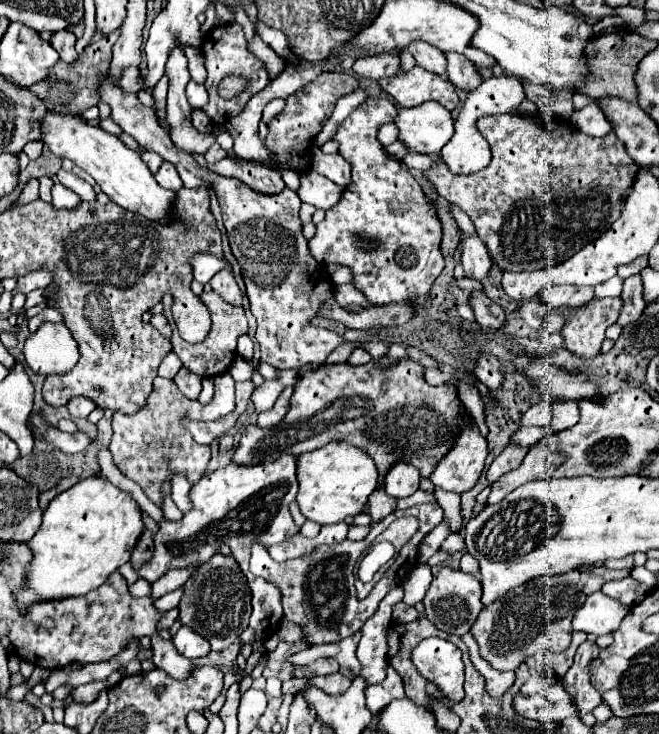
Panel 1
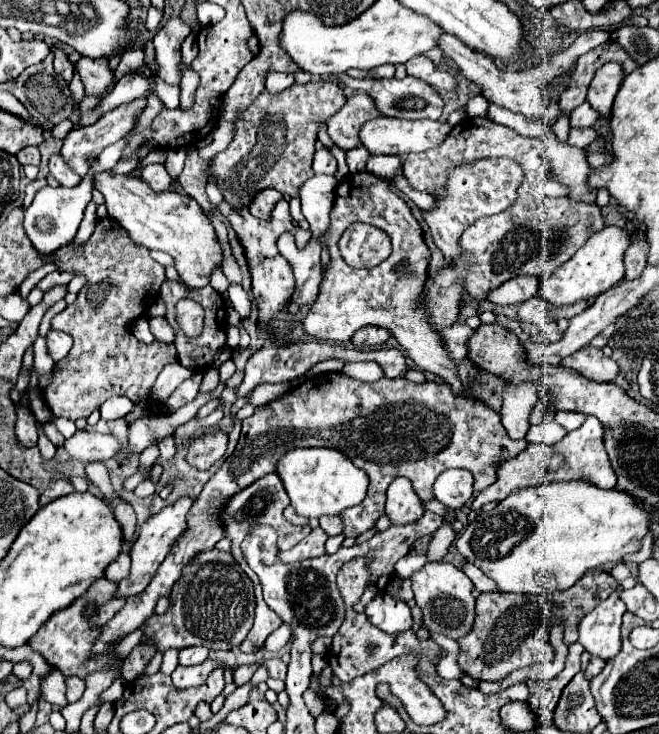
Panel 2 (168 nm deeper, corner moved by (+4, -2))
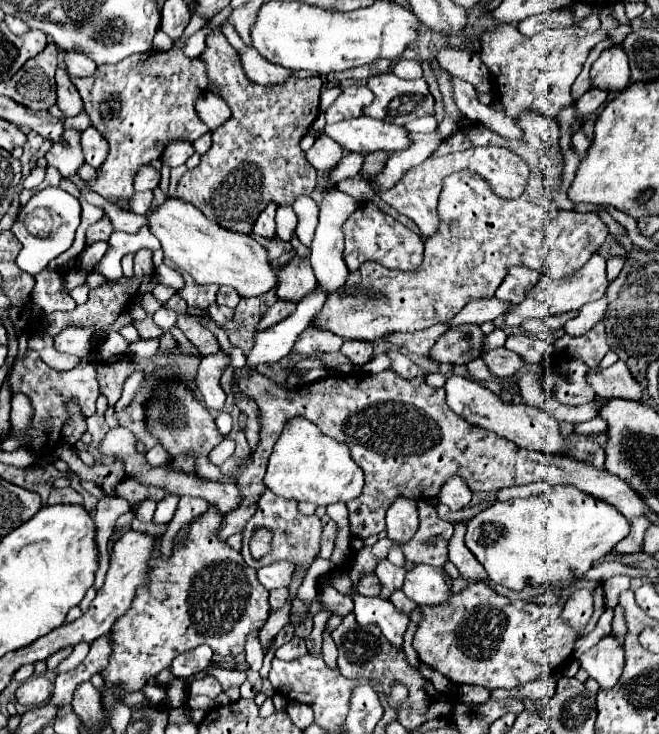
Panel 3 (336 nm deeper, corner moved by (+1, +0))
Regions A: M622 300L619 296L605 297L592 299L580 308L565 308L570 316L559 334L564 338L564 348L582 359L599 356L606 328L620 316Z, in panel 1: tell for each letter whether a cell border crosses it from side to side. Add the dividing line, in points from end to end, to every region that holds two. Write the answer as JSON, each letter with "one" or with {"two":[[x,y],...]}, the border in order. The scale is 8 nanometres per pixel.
{"A":"one"}

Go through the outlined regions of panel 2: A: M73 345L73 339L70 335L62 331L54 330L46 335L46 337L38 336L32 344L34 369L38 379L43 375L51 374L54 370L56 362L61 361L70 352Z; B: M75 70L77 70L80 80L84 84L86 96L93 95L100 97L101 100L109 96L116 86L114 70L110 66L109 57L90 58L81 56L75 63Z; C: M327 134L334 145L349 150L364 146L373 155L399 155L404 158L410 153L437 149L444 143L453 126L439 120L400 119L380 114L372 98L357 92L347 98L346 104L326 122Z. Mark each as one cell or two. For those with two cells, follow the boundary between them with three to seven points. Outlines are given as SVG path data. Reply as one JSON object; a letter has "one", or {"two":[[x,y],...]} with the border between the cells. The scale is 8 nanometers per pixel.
{"A":{"two":[[45,337],[47,354],[55,362]]},"B":"one","C":{"two":[[381,114],[371,118],[361,128],[358,136],[362,145]]}}

